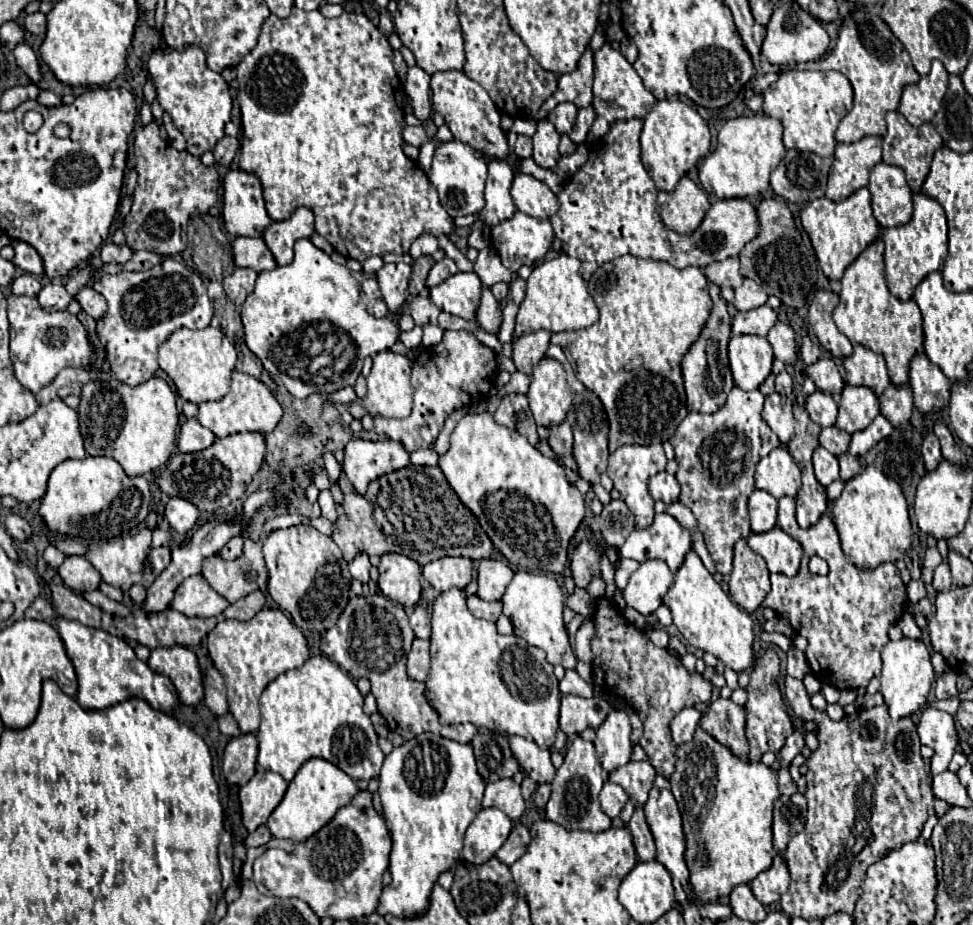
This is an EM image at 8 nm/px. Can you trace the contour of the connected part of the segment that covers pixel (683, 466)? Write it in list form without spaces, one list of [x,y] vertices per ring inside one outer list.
[[[734,386],[734,388],[730,390],[730,394],[728,394],[726,404],[724,404],[718,412],[714,412],[714,414],[698,414],[698,412],[690,412],[690,414],[688,414],[688,416],[678,424],[676,432],[670,436],[670,444],[674,446],[676,462],[678,462],[676,480],[678,480],[678,484],[680,484],[680,502],[682,502],[682,504],[686,504],[686,506],[692,510],[692,514],[696,516],[698,530],[700,530],[700,534],[704,536],[706,548],[708,548],[708,552],[710,552],[712,560],[716,562],[718,572],[720,572],[720,574],[724,574],[724,576],[732,572],[732,550],[734,550],[734,542],[738,542],[746,532],[750,532],[750,524],[748,524],[748,520],[746,520],[746,502],[748,502],[748,496],[754,492],[754,468],[756,468],[758,460],[760,460],[762,456],[766,456],[766,452],[770,452],[772,448],[776,448],[776,446],[780,444],[778,436],[774,436],[774,432],[770,432],[768,424],[766,424],[766,422],[762,420],[762,416],[760,416],[760,412],[762,412],[762,404],[764,404],[764,398],[762,398],[762,394],[760,394],[758,390],[754,390],[754,392],[746,392],[746,390],[740,390],[738,386]]]

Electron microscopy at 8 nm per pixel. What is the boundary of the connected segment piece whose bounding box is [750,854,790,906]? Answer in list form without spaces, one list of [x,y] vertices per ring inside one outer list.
[[[778,854],[774,856],[774,864],[770,866],[770,870],[758,874],[752,882],[750,888],[754,892],[754,896],[764,904],[776,904],[782,896],[782,892],[786,892],[786,888],[790,886],[790,872],[786,866],[786,860]]]

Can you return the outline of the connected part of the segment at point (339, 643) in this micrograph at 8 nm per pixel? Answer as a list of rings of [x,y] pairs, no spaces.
[[[382,594],[350,596],[338,622],[322,634],[320,650],[332,662],[344,668],[352,678],[370,680],[372,694],[378,702],[378,712],[386,718],[386,724],[392,732],[400,734],[406,740],[416,738],[422,732],[432,732],[456,742],[470,742],[478,728],[474,724],[442,726],[434,708],[424,698],[426,686],[406,676],[404,638],[414,640],[414,632],[408,624],[404,608],[398,602],[388,600]]]

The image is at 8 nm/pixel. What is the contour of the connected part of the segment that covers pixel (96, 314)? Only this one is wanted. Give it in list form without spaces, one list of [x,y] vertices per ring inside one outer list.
[[[88,286],[82,288],[74,298],[82,306],[82,310],[86,314],[90,314],[92,318],[102,318],[104,316],[104,312],[106,312],[106,300],[94,288]]]

